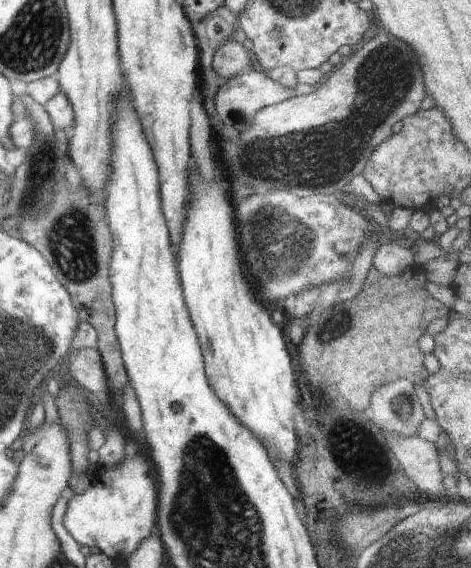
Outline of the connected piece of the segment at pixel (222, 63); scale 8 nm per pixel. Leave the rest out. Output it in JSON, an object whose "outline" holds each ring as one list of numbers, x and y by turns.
{"outline":[[229,39,217,48,212,58,213,70,224,79,230,79,252,65,254,60,251,52,234,39]]}

